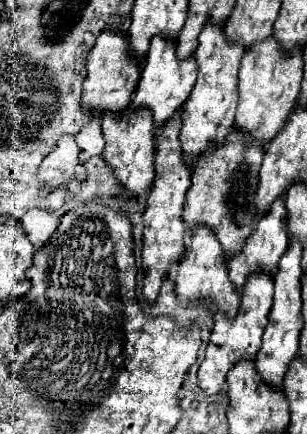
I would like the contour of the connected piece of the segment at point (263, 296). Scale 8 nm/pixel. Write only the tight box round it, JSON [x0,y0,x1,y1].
[199,272,273,394]

